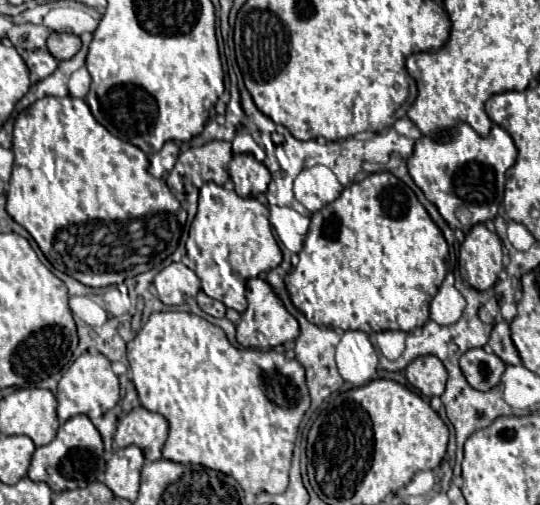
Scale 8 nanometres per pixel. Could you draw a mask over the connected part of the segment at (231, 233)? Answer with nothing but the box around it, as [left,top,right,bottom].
[182,182,283,312]

